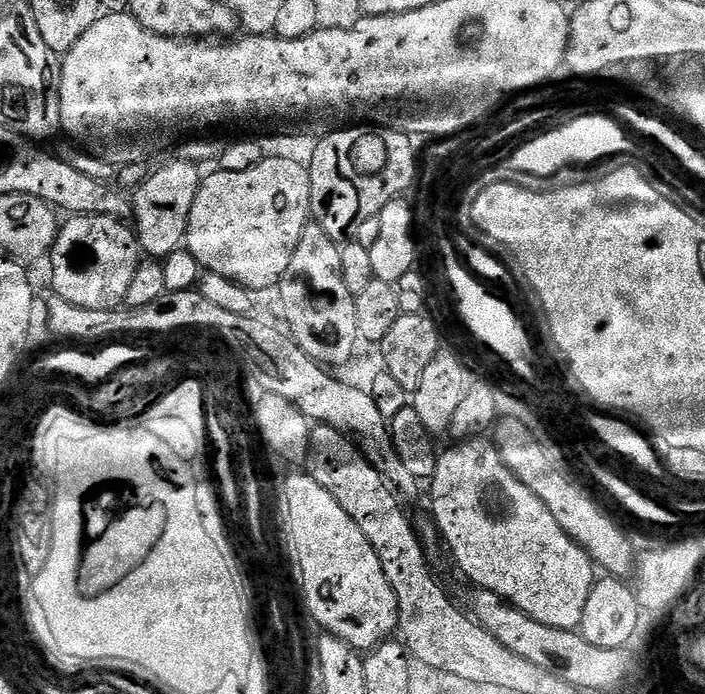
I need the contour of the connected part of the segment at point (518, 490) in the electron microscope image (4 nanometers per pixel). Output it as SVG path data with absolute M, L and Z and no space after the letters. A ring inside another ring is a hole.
M473 438L457 443L449 452L439 453L436 469L430 479L432 485L432 516L439 535L444 536L456 564L476 583L477 589L492 592L506 604L512 604L530 618L555 628L579 629L582 610L590 590L598 579L588 553L564 533L554 522L554 514L542 506L513 472L502 462L495 443Z

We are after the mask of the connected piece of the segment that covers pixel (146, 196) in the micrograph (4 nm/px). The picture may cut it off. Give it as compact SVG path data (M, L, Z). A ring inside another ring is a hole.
M177 160L149 173L132 194L132 224L141 251L151 259L164 260L179 249L188 233L190 209L200 189L201 169L188 161Z

